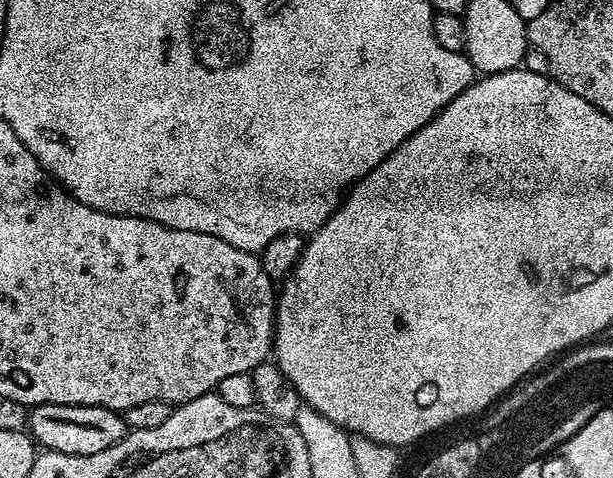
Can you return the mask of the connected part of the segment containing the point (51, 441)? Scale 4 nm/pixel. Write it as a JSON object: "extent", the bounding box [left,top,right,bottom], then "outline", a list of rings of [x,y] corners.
{"extent":[28,405,128,455],"outline":[[[36,405],[29,410],[30,425],[28,432],[43,450],[51,453],[67,453],[68,455],[96,455],[96,451],[108,451],[128,432],[126,418],[121,412],[95,405]]]}

